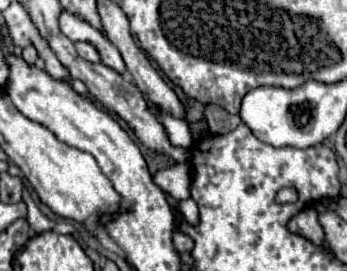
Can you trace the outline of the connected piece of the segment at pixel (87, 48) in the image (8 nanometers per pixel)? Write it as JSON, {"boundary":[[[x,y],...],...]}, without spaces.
{"boundary":[[[76,42],[76,50],[78,50],[80,58],[84,58],[88,62],[100,62],[100,54],[90,42]]]}

